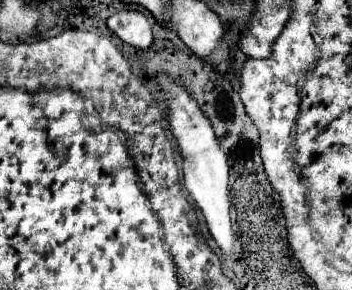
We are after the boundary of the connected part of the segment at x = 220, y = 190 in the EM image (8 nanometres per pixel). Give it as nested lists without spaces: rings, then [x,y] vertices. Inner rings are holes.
[[[160,73],[156,81],[160,85],[160,91],[164,93],[166,103],[168,103],[166,119],[170,123],[170,131],[172,131],[174,139],[178,141],[180,155],[184,161],[182,163],[184,187],[188,189],[188,193],[196,201],[196,205],[202,209],[204,219],[208,223],[208,229],[210,229],[214,241],[218,243],[218,247],[222,249],[222,253],[232,255],[234,241],[236,241],[232,227],[220,227],[220,223],[224,223],[224,219],[228,219],[228,215],[230,215],[230,191],[228,191],[230,167],[226,161],[226,153],[218,147],[218,141],[214,137],[214,129],[212,129],[208,117],[202,113],[200,105],[190,97],[186,87],[172,81],[166,73]]]

